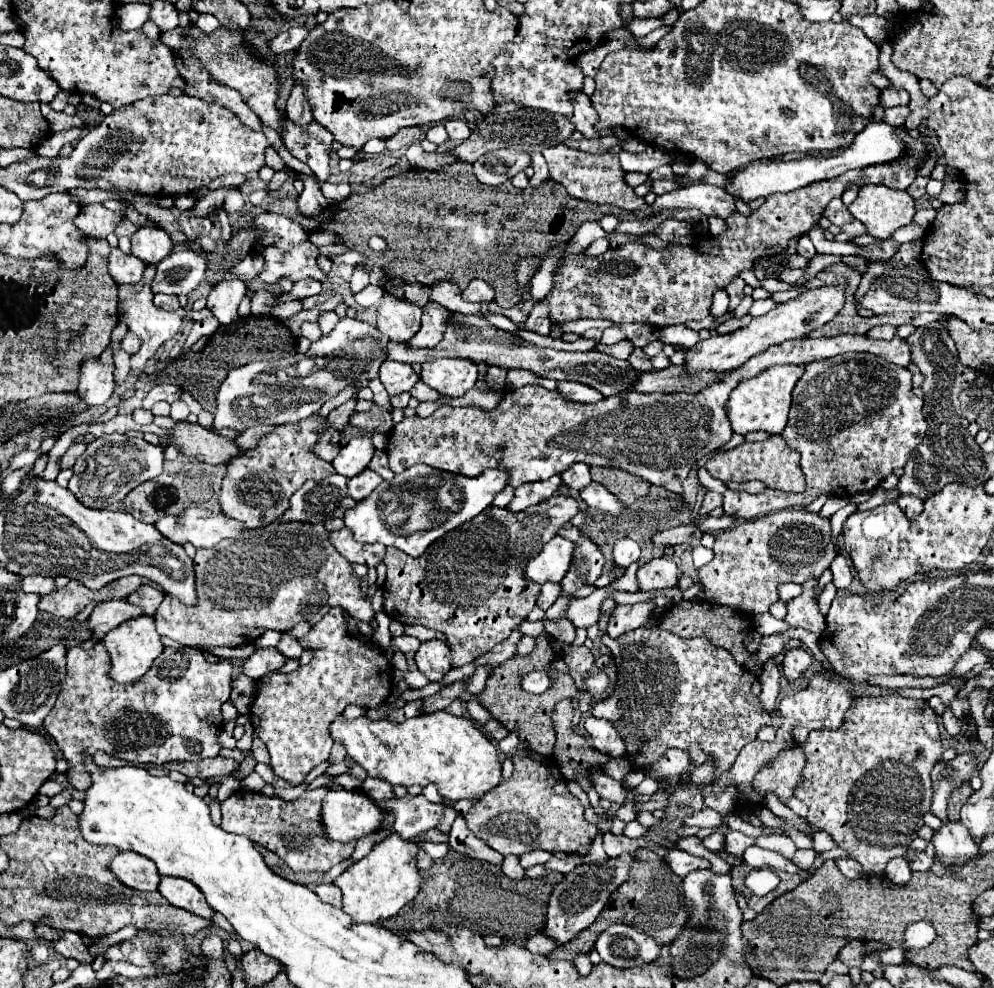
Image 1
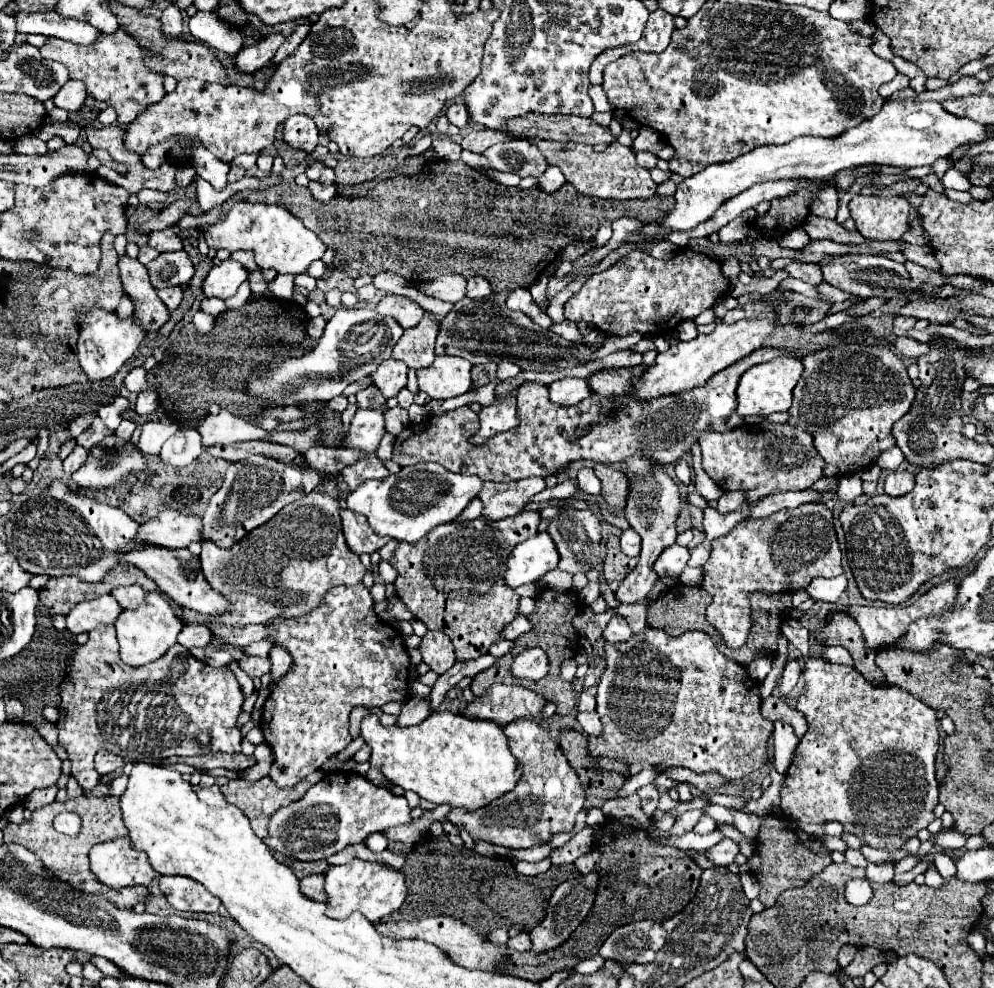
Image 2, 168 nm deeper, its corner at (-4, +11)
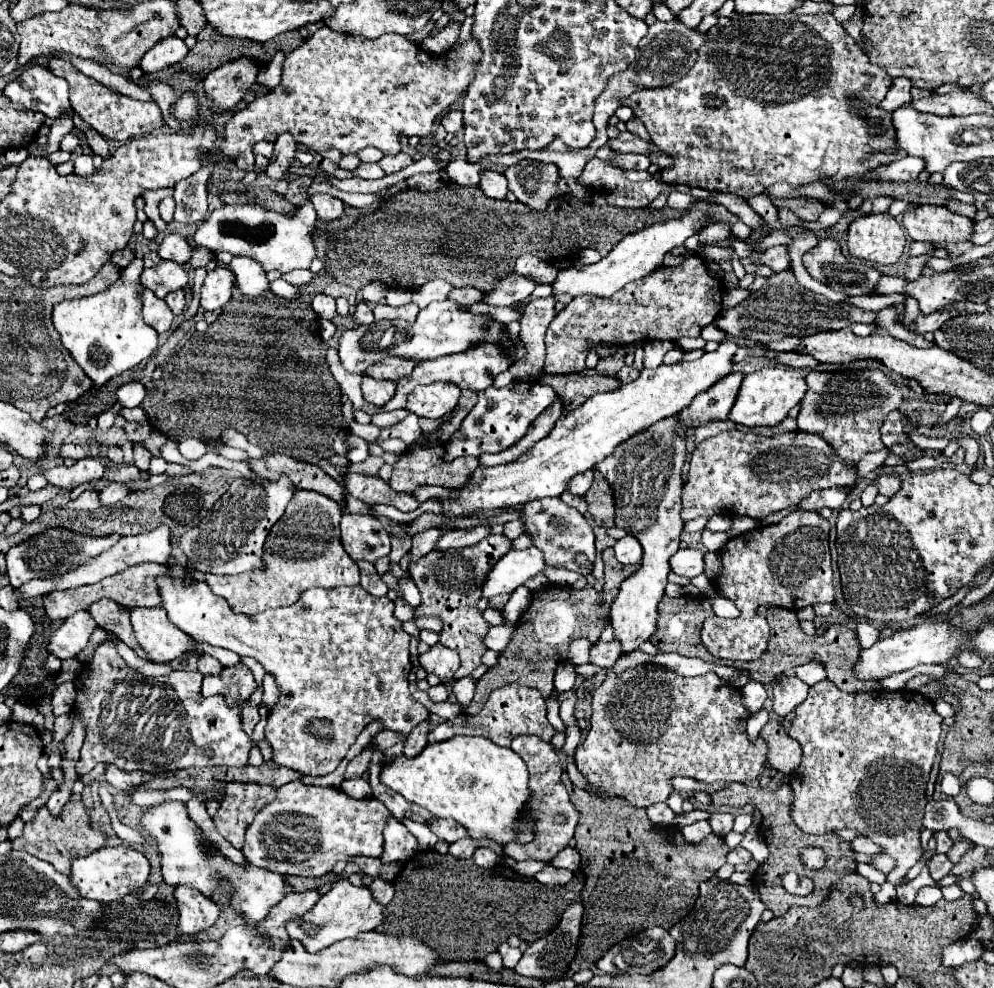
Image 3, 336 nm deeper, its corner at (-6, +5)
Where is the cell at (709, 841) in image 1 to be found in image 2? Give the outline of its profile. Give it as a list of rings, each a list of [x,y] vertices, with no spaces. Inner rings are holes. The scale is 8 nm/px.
[[[702,815],[702,817],[700,817],[700,821],[698,821],[698,825],[694,827],[694,833],[708,835],[708,833],[712,833],[716,827],[718,827],[718,825],[716,825],[716,821],[714,821],[712,817],[708,817],[708,815]]]

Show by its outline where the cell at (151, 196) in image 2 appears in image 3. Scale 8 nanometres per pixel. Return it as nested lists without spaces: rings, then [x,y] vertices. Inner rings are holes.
[[[164,197],[162,201],[160,201],[160,217],[166,221],[166,223],[170,223],[174,217],[174,199],[172,197]]]

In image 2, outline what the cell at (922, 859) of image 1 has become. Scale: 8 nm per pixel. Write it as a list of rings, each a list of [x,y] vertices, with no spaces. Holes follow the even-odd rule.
[[[934,853],[934,867],[940,871],[942,877],[954,877],[956,873],[956,867],[954,867],[954,861],[946,855],[946,853]]]

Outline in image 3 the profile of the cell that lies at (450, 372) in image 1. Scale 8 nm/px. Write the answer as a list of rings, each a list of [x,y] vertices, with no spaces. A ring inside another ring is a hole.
[[[438,381],[416,387],[408,395],[408,403],[404,405],[404,409],[418,417],[440,419],[456,407],[458,397],[460,397],[460,389],[454,389],[454,385],[446,385]]]

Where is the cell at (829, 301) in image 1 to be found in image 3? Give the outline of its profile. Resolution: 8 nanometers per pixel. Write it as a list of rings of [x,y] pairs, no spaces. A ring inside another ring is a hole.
[[[722,341],[714,353],[706,353],[698,361],[644,369],[636,381],[626,383],[610,393],[598,393],[590,397],[590,401],[586,401],[582,407],[562,413],[554,429],[542,441],[534,443],[526,453],[522,453],[516,461],[496,467],[478,467],[468,477],[468,483],[458,489],[456,497],[438,495],[436,499],[442,503],[442,515],[450,521],[438,527],[442,531],[450,531],[456,529],[456,519],[472,517],[480,511],[518,507],[526,501],[558,497],[566,489],[566,481],[570,477],[594,469],[594,465],[608,457],[616,445],[646,429],[648,425],[682,411],[694,401],[698,393],[708,391],[716,381],[726,377],[732,371],[730,359],[736,349],[738,345],[734,345],[732,341]]]

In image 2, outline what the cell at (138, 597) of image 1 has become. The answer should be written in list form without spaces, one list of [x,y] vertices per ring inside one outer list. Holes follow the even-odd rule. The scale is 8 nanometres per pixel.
[[[118,587],[116,591],[112,591],[112,595],[116,597],[116,601],[124,607],[124,609],[136,609],[140,603],[144,603],[148,591],[144,587]]]

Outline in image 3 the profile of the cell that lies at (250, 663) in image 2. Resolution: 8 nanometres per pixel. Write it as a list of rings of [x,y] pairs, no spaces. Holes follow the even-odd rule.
[[[244,663],[224,667],[218,675],[208,675],[202,681],[202,697],[222,695],[226,705],[238,705],[250,699],[256,691],[256,681]]]

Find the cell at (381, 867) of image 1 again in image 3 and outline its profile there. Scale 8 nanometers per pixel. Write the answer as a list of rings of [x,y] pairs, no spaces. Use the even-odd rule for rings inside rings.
[[[344,879],[344,881],[336,883],[308,913],[304,913],[300,919],[290,921],[286,925],[286,931],[288,931],[290,939],[298,939],[306,951],[318,953],[320,949],[326,949],[336,941],[352,939],[364,931],[374,931],[382,923],[382,919],[384,919],[384,907],[372,899],[370,889],[354,887],[348,883],[348,879]],[[302,923],[314,923],[320,929],[318,929],[318,933],[308,933],[302,929]]]

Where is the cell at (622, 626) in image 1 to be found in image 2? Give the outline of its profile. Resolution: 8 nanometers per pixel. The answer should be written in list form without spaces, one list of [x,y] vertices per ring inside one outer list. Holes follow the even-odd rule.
[[[614,615],[610,619],[610,623],[606,625],[604,633],[602,633],[602,637],[606,641],[610,641],[610,643],[626,641],[626,639],[630,639],[630,635],[632,635],[632,629],[630,629],[630,625],[626,623],[626,619],[622,615]]]

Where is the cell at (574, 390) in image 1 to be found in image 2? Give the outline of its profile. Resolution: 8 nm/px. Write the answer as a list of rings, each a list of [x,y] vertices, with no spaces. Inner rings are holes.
[[[560,379],[550,385],[550,399],[558,405],[576,405],[578,401],[592,395],[592,387],[588,379]]]

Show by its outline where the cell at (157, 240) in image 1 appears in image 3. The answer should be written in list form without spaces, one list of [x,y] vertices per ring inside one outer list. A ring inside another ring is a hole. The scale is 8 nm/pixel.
[[[170,233],[170,235],[164,237],[162,245],[158,247],[158,255],[162,259],[170,259],[170,261],[176,261],[176,263],[186,263],[192,257],[192,247],[188,245],[188,241],[184,237]]]

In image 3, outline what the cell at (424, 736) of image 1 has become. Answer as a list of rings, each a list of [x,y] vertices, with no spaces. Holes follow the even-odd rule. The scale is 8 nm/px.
[[[452,737],[450,741],[426,745],[424,751],[414,759],[402,755],[390,765],[386,765],[386,769],[382,769],[380,781],[392,791],[400,793],[408,803],[420,805],[436,817],[454,819],[468,831],[468,837],[474,841],[490,839],[504,847],[512,841],[528,843],[534,839],[534,827],[530,823],[520,823],[528,817],[526,805],[532,795],[528,787],[528,769],[524,761],[520,761],[520,757],[512,749],[494,745],[492,741],[486,741],[482,737]]]

